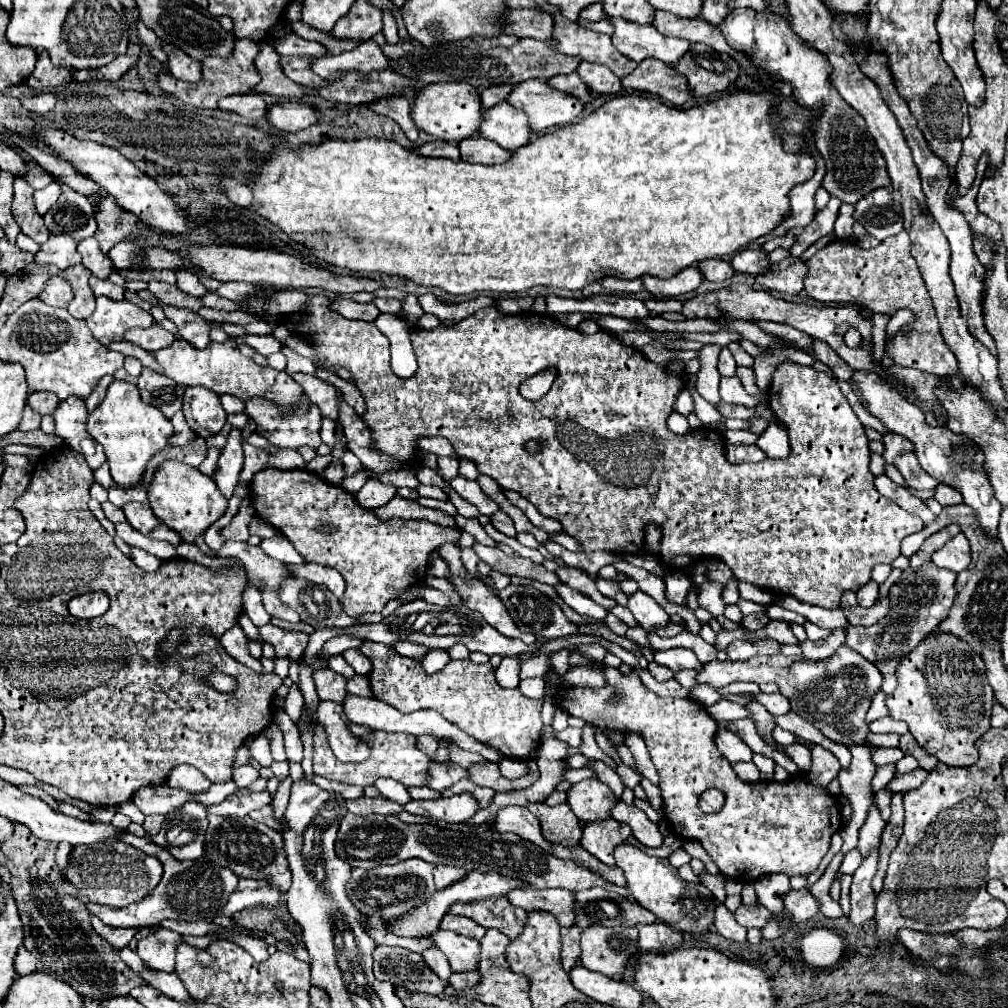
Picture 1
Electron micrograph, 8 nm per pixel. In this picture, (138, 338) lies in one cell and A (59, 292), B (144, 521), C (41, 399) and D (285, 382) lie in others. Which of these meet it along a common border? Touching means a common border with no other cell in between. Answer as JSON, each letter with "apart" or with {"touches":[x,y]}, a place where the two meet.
{"A":"apart","B":"apart","C":"apart","D":{"touches":[166,347]}}

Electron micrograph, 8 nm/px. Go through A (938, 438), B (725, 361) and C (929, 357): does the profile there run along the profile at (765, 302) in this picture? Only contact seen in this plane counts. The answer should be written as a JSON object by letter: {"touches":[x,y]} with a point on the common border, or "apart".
{"A":{"touches":[862,369]},"B":"apart","C":{"touches":[837,304]}}

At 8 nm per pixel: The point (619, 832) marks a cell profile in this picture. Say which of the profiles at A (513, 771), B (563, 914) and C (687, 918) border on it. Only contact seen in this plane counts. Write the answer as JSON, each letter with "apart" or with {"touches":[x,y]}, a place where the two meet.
{"A":"apart","B":"apart","C":{"touches":[614,849]}}

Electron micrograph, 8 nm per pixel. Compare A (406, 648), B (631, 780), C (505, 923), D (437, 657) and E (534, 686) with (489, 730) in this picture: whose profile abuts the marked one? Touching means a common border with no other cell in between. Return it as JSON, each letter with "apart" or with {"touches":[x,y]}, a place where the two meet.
{"A":{"touches":[405,656]},"B":"apart","C":"apart","D":{"touches":[435,672]},"E":{"touches":[527,697]}}

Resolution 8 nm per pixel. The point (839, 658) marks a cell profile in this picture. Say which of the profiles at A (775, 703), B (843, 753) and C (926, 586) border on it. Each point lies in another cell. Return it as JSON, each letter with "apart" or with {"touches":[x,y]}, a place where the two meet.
{"A":{"touches":[787,699]},"B":{"touches":[838,743]},"C":{"touches":[874,664]}}

